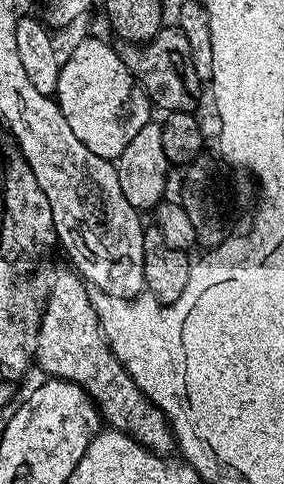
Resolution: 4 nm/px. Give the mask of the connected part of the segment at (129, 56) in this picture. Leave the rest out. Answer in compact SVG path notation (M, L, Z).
M161 27L156 38L143 45L121 44L118 52L130 75L134 75L134 79L144 88L144 94L157 110L190 113L197 108L195 105L200 97L202 82L194 71L194 62L190 59L190 42L186 40L186 35L182 35L178 27L168 28Z

